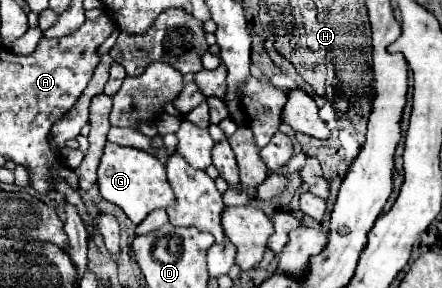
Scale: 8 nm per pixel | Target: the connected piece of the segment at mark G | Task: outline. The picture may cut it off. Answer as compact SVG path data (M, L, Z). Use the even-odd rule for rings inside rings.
M106 143L100 165L98 165L98 187L100 187L100 195L118 205L132 223L140 223L144 221L144 217L162 207L170 207L174 205L174 193L170 189L170 183L166 179L166 167L164 163L160 163L154 155L138 151L134 147L122 147L116 143Z

